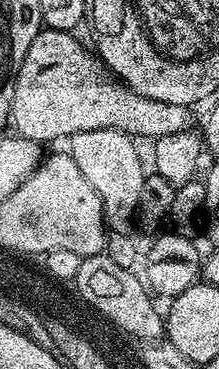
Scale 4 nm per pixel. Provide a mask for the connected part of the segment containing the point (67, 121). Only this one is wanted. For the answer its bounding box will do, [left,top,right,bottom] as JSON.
[18,27,193,142]

